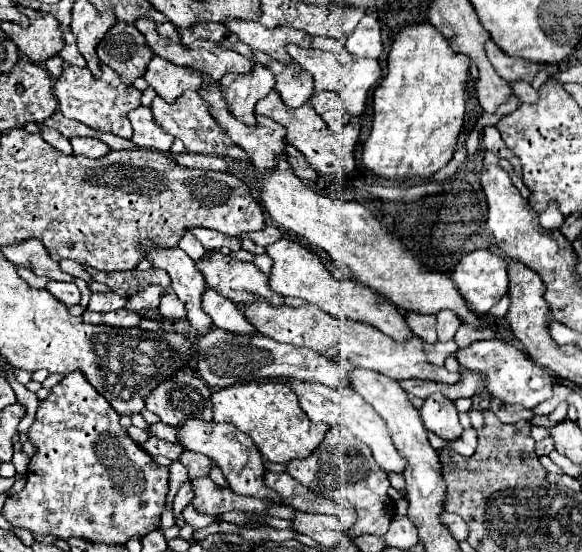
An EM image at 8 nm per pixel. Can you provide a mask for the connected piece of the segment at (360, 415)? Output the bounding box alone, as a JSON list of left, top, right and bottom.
[289,380,405,472]

